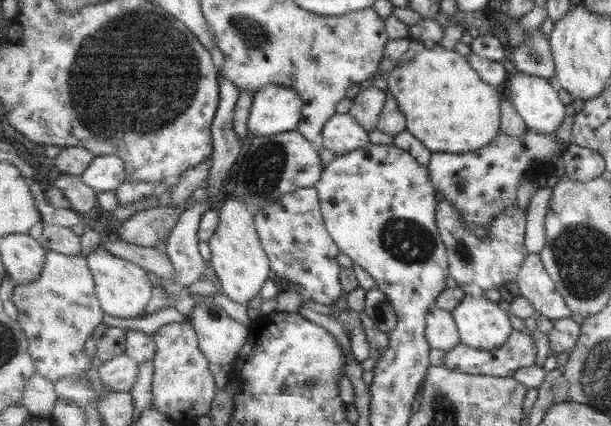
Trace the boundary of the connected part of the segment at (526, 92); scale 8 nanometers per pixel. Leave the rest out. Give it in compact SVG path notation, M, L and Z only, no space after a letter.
M517 72L507 82L505 98L509 99L528 128L540 133L554 133L567 118L567 108L555 86L546 78Z

